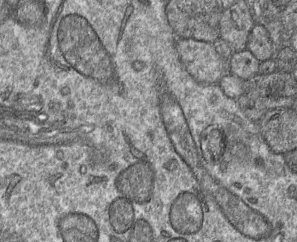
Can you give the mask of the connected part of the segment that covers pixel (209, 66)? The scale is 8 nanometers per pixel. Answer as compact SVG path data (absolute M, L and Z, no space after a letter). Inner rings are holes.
M177 38L176 50L187 72L199 83L218 84L229 73L227 59L221 58L212 43Z

